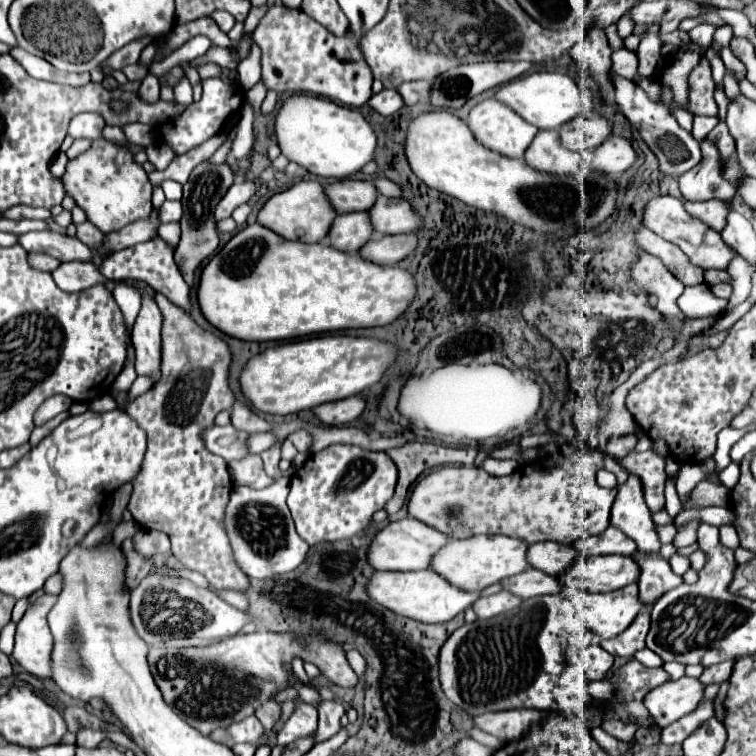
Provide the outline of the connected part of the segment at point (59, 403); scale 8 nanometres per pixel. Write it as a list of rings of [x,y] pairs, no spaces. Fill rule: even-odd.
[[[53,395],[53,397],[45,399],[45,401],[39,405],[39,409],[35,411],[35,425],[37,425],[37,427],[45,425],[45,423],[47,423],[49,419],[53,419],[55,415],[67,411],[67,409],[71,407],[71,403],[73,403],[73,401],[71,401],[69,397],[65,397],[65,395]]]

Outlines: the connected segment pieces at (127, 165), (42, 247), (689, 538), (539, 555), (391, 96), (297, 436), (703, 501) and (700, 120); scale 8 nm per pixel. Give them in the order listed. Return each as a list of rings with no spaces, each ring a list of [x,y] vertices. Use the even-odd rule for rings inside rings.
[[[95,139],[85,153],[71,159],[61,181],[65,193],[75,201],[77,207],[85,211],[87,221],[91,221],[103,233],[119,231],[135,219],[145,219],[153,207],[153,185],[145,169],[139,163],[135,163],[133,153],[125,145],[111,143],[107,139]]]
[[[31,231],[19,235],[19,243],[27,253],[47,253],[59,261],[93,261],[93,253],[77,237],[67,237],[55,231]]]
[[[695,519],[695,521],[691,521],[687,527],[683,527],[683,529],[679,529],[679,533],[677,533],[677,537],[675,537],[675,541],[673,541],[673,545],[677,547],[677,549],[681,549],[681,547],[689,547],[689,545],[693,545],[695,541],[697,541],[697,525],[699,525],[699,521]]]
[[[555,541],[533,543],[527,549],[527,563],[547,575],[561,575],[579,557],[573,545],[561,545]]]
[[[383,89],[381,93],[377,93],[377,95],[373,95],[371,99],[369,99],[369,105],[377,111],[377,113],[381,113],[381,115],[393,115],[393,113],[397,113],[401,107],[403,107],[403,97],[399,95],[399,91],[397,89]]]
[[[299,429],[299,431],[295,431],[295,433],[291,433],[289,435],[289,439],[293,441],[293,445],[301,451],[301,453],[309,453],[309,449],[311,449],[311,443],[313,443],[313,437],[309,435],[309,431],[305,431],[305,429]]]
[[[701,481],[695,491],[691,493],[689,503],[685,509],[701,509],[701,507],[711,507],[711,505],[729,505],[729,489],[711,481]]]
[[[694,115],[693,126],[691,130],[693,137],[695,137],[695,139],[698,141],[702,141],[705,136],[707,136],[709,132],[715,127],[717,122],[717,117]]]

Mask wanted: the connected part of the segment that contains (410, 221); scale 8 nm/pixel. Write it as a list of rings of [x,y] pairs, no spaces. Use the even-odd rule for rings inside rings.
[[[379,195],[367,213],[377,235],[411,233],[421,223],[417,213],[405,199],[389,199]]]

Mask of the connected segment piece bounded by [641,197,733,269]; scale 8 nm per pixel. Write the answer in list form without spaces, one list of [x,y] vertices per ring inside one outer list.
[[[655,197],[651,199],[643,211],[641,211],[641,225],[649,231],[657,233],[669,243],[675,243],[681,247],[681,251],[689,257],[693,265],[699,265],[701,269],[725,269],[733,257],[733,249],[727,247],[719,233],[711,231],[709,227],[703,227],[697,219],[691,219],[687,211],[683,211],[683,201],[675,197]]]

